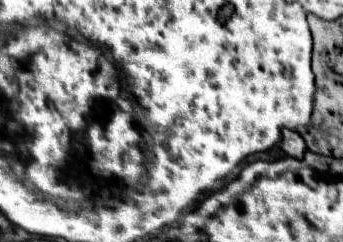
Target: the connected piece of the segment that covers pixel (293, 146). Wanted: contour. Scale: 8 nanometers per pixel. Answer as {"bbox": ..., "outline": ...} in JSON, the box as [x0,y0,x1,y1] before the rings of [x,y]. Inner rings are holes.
{"bbox":[281,128,307,158],"outline":[[[287,128],[281,130],[281,148],[283,148],[285,154],[289,154],[293,158],[303,158],[303,154],[307,150],[303,138],[297,132],[287,130]]]}

